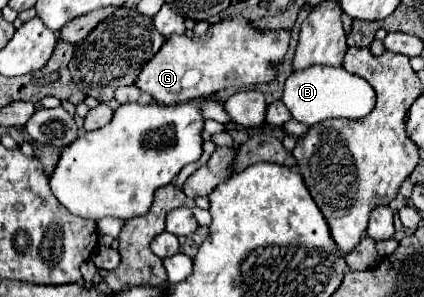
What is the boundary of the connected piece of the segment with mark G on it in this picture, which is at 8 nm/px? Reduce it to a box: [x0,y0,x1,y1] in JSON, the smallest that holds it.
[136,18,290,104]

